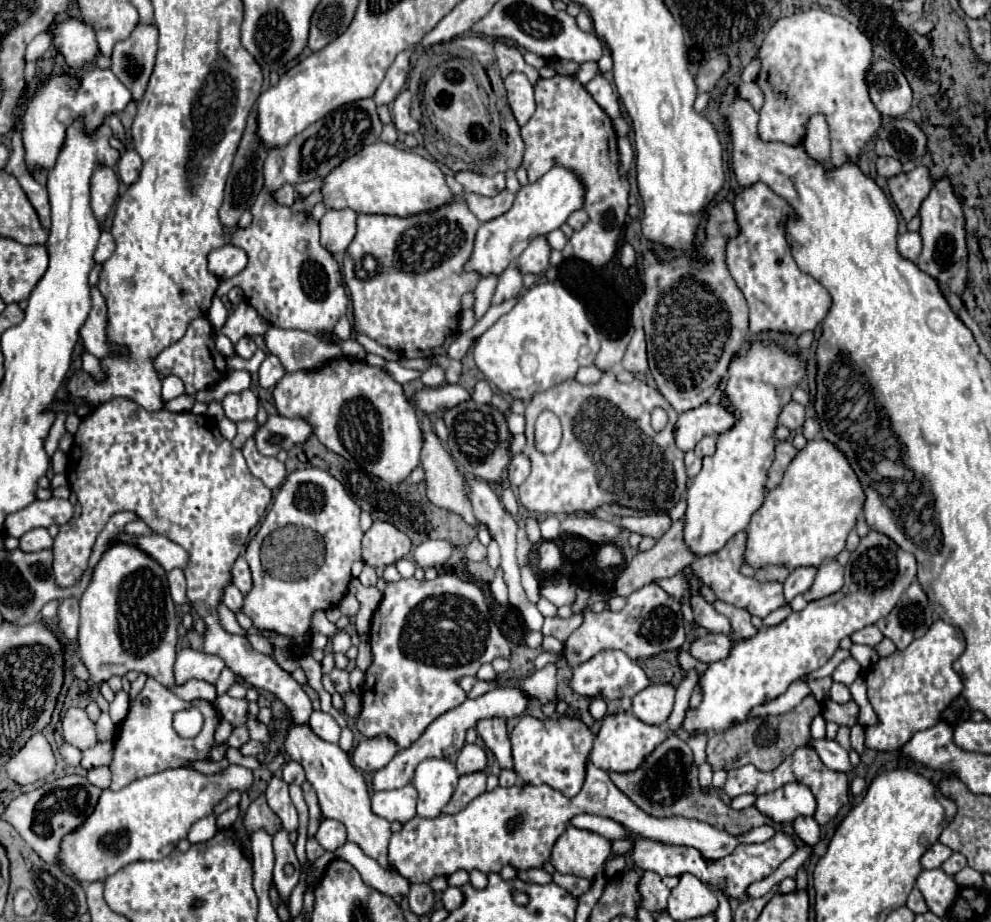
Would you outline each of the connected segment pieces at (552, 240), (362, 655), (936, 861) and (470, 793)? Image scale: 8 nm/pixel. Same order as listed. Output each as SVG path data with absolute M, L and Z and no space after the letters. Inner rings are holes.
M555 229L555 231L551 231L551 235L547 235L547 243L553 247L553 249L563 249L565 247L565 243L567 243L567 237L563 235L563 231L561 229Z
M359 635L361 643L359 643L359 655L357 655L357 667L361 671L365 671L371 665L371 649L369 649L369 639L367 635Z
M933 843L933 845L923 853L921 865L923 865L923 869L941 867L941 863L943 863L945 859L949 859L951 853L953 853L953 851L951 851L949 847L945 847L945 845L941 845L941 843Z
M477 771L475 775L463 775L459 777L459 783L455 787L455 793L451 797L451 801L443 807L445 815L451 813L459 813L469 801L473 801L477 795L481 795L485 791L485 773Z

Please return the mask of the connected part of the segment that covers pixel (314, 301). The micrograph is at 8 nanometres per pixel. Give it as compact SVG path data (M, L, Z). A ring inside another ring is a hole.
M269 191L259 193L251 213L251 225L245 229L237 227L231 235L231 243L247 251L249 263L239 275L221 281L217 295L221 298L227 295L231 285L237 285L257 313L275 327L301 329L313 335L319 335L325 329L333 331L337 319L345 313L349 299L343 289L337 261L319 243L319 225L309 213L291 213L289 207L279 205ZM301 241L307 243L303 251L297 249Z

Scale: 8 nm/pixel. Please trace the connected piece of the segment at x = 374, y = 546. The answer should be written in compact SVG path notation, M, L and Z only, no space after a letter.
M373 521L371 529L363 535L363 561L375 569L383 569L391 563L397 563L399 559L407 557L411 553L411 539L407 537L407 533L399 531L393 523L387 523L387 521Z

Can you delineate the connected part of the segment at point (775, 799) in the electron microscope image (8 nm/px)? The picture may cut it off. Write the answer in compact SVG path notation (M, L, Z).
M795 781L761 795L755 807L759 807L759 811L769 815L777 823L791 823L795 817L815 815L817 801L807 785Z

